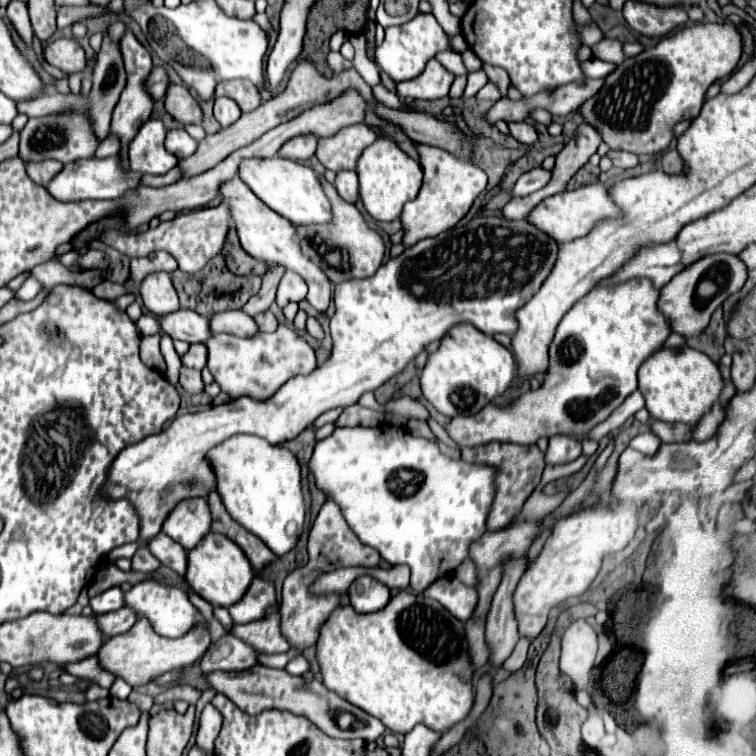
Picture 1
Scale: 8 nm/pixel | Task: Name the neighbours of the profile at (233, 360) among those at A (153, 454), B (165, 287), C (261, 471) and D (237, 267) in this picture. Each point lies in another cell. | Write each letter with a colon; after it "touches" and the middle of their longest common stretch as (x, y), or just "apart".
A: touches (277, 390)
B: apart
C: apart
D: apart

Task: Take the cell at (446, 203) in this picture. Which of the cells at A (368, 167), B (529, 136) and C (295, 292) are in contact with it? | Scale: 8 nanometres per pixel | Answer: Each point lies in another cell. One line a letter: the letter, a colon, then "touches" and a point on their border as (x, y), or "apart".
A: touches (417, 194)
B: apart
C: apart

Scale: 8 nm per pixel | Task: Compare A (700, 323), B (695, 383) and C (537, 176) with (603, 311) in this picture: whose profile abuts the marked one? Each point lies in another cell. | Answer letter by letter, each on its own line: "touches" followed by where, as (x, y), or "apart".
A: touches (662, 313)
B: touches (641, 365)
C: apart

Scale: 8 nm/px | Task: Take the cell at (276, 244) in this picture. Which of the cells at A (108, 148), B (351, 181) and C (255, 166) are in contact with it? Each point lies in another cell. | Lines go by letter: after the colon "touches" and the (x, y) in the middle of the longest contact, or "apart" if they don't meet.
A: apart
B: apart
C: touches (265, 203)

